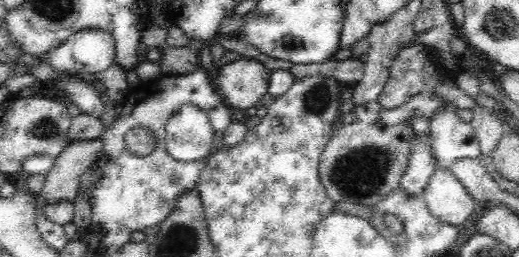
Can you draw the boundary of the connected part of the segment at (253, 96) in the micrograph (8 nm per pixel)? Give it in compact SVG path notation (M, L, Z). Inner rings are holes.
M231 60L225 68L221 68L217 78L217 90L225 98L227 106L235 108L251 108L265 94L269 94L269 82L271 82L271 70L265 68L259 60Z

